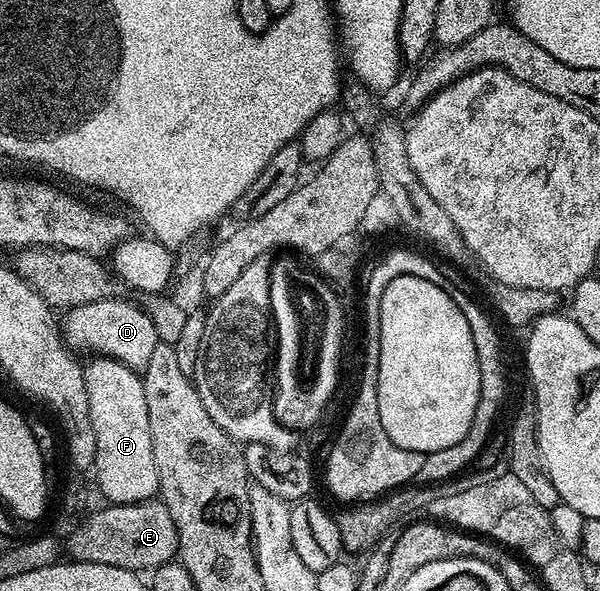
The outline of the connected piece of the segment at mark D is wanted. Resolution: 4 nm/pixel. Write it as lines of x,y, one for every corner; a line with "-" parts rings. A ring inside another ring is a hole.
125,297
115,299
99,299
86,305
78,305
67,312
62,319
62,334
65,343
73,352
89,351
92,357
116,359
122,365
133,369
143,369
150,361
150,353
154,353
156,344
156,326
148,316
147,310

